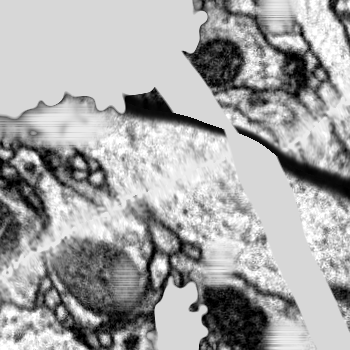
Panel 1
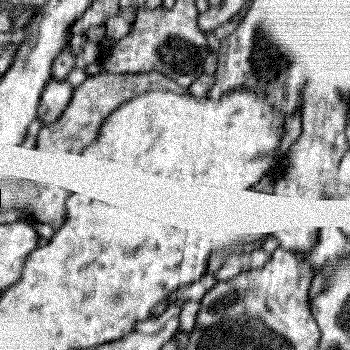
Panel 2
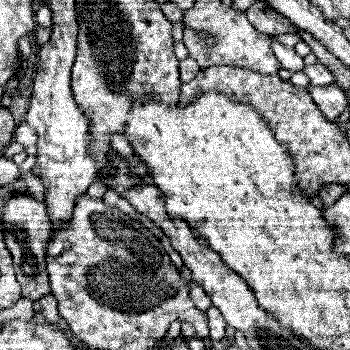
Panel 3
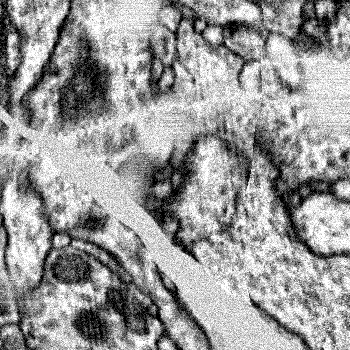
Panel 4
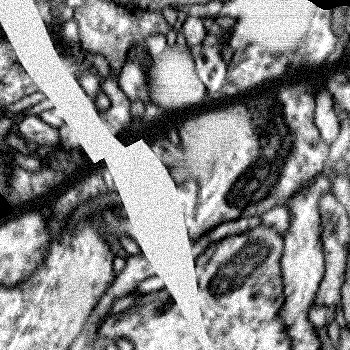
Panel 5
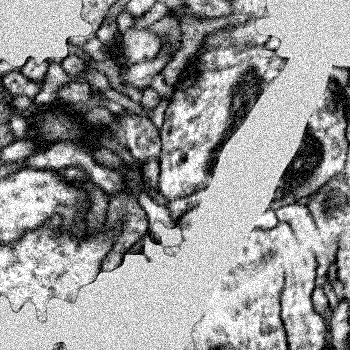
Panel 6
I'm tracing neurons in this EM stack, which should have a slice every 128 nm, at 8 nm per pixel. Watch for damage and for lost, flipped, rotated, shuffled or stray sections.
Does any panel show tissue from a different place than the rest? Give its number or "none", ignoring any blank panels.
none

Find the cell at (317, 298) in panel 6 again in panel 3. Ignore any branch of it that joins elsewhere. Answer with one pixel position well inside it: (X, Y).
(49, 306)

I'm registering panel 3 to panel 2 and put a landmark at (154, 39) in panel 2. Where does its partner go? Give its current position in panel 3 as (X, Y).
(237, 24)

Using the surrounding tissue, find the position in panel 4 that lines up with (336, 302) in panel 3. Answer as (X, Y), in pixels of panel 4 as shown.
(329, 295)

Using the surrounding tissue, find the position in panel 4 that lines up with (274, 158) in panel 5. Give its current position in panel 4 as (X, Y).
(60, 194)

